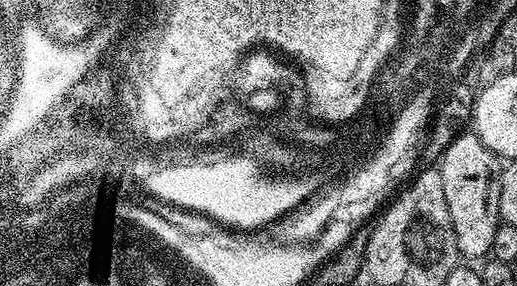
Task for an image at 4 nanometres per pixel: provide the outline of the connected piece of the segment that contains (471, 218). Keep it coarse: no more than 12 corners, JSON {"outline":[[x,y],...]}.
{"outline":[[460,131],[437,167],[460,257],[486,257],[495,153]]}

